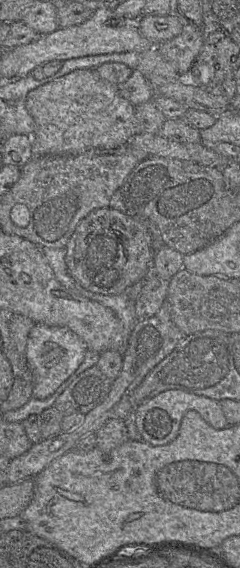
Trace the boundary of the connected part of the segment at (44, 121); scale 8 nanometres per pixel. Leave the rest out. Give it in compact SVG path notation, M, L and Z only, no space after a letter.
M77 69L31 90L26 97L26 109L36 125L31 134L33 156L116 151L124 148L135 134L140 134L136 133L135 106L120 95L117 85L102 79L95 69Z

